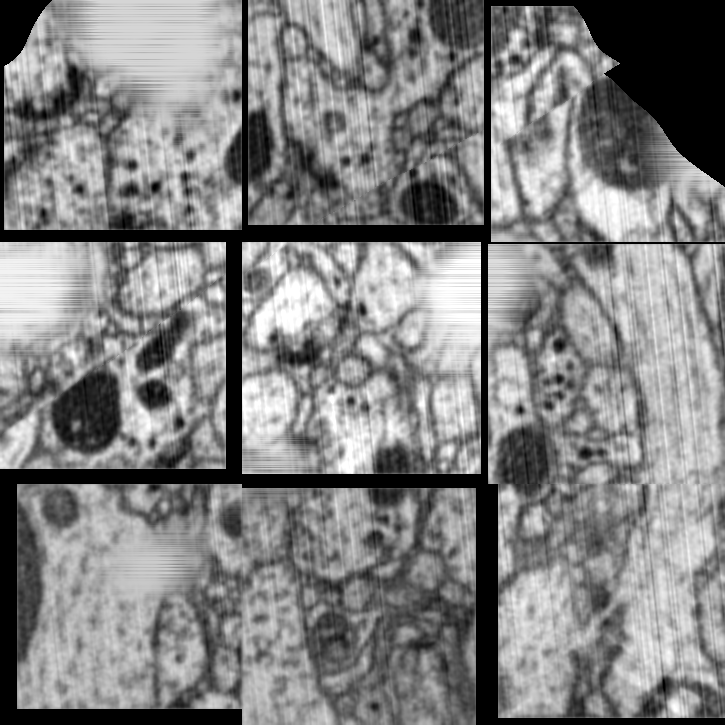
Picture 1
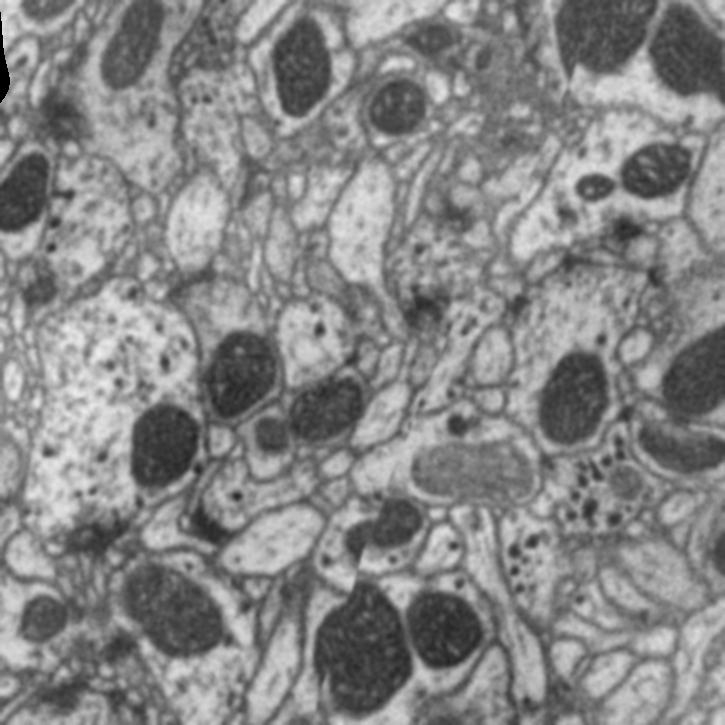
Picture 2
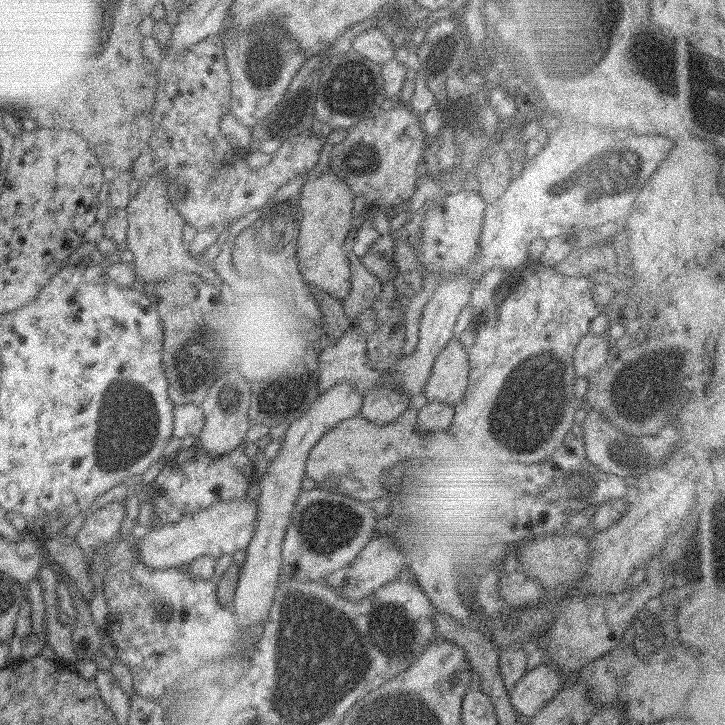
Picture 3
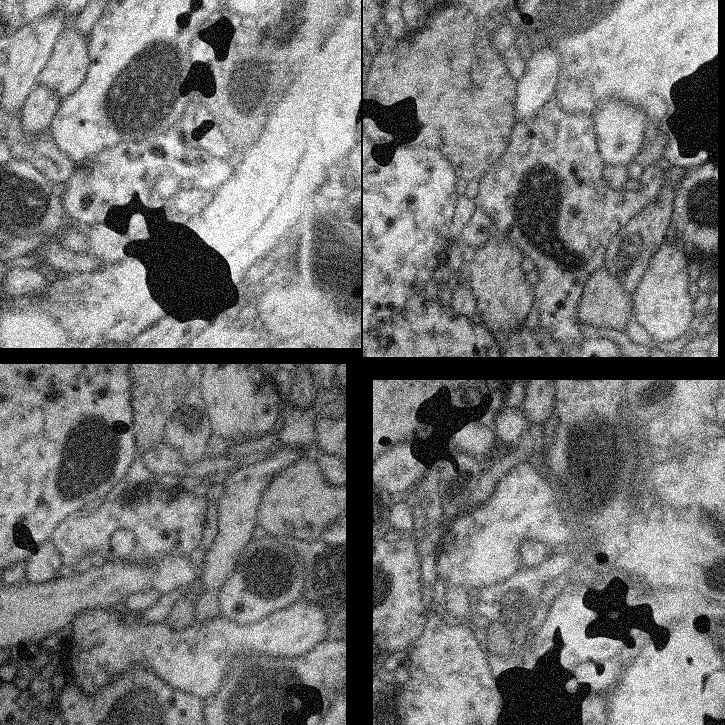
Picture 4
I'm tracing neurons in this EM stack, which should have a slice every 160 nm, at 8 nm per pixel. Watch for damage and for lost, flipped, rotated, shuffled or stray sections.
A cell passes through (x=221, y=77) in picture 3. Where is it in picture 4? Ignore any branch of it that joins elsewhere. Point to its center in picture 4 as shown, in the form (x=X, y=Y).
(x=547, y=194)

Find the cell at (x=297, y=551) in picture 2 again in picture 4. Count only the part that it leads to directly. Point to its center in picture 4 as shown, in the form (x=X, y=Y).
(x=0, y=617)

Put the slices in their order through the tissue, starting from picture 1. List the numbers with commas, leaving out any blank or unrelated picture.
1, 4, 3, 2

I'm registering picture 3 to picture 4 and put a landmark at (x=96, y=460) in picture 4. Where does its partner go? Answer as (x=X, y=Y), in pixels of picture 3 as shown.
(x=139, y=431)

